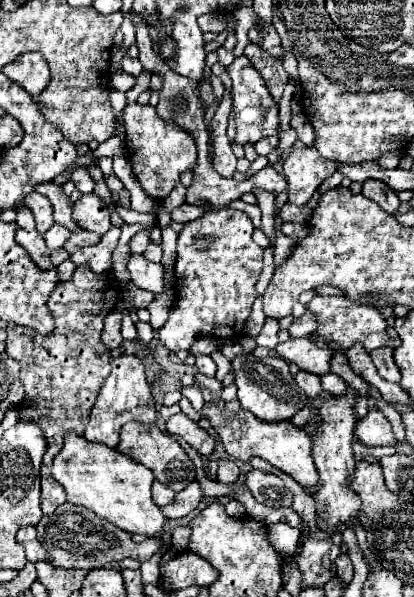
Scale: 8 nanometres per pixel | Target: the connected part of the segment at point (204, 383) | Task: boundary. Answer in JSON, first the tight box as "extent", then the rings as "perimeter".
{"extent":[194,375,220,397],"perimeter":[[[198,375],[196,377],[196,383],[194,385],[198,385],[200,389],[208,389],[214,397],[218,397],[220,395],[220,381],[216,381],[214,377],[204,377],[204,375]]]}

